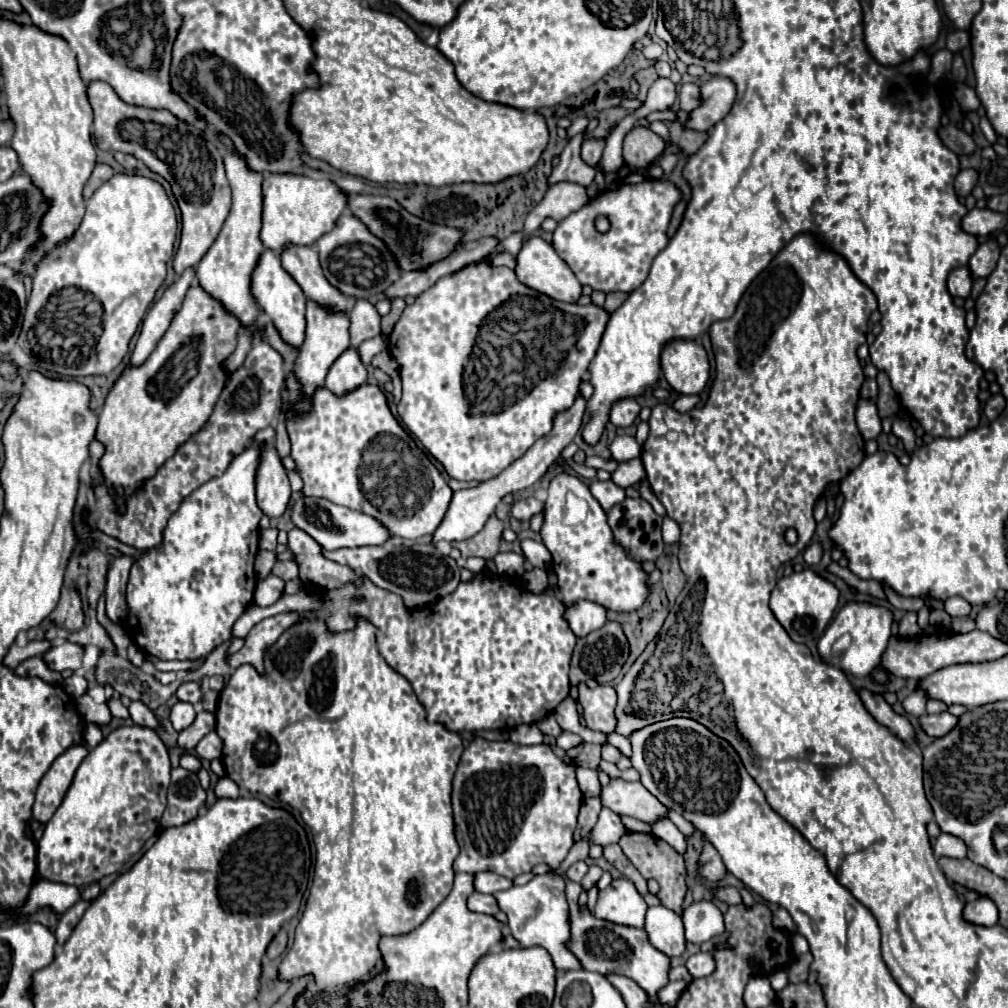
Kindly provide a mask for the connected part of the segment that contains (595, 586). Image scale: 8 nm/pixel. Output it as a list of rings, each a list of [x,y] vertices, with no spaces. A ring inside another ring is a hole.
[[[560,473],[550,481],[540,537],[552,555],[552,569],[558,577],[558,593],[564,605],[574,605],[586,599],[610,611],[630,613],[640,609],[648,599],[648,573],[642,569],[642,563],[636,563],[628,551],[624,551],[624,547],[612,539],[612,529],[606,523],[606,511],[592,497],[588,485],[582,479]],[[568,491],[586,499],[590,505],[588,517],[578,525],[564,523]]]

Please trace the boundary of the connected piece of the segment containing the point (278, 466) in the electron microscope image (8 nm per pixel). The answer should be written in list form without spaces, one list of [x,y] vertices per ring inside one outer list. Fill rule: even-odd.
[[[272,443],[262,445],[262,457],[256,475],[256,495],[258,507],[270,519],[282,517],[290,503],[290,481]]]

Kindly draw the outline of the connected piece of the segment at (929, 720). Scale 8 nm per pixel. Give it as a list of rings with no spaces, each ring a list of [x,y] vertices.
[[[938,713],[938,715],[924,715],[920,717],[920,727],[932,737],[944,737],[952,727],[956,727],[956,715],[952,713]]]

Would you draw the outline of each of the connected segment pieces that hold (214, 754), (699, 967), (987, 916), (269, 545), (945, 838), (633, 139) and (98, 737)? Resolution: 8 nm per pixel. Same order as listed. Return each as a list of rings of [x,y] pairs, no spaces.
[[[212,731],[208,733],[198,745],[196,745],[196,755],[200,759],[206,759],[206,761],[214,761],[214,759],[220,759],[222,757],[222,739]]]
[[[708,951],[708,953],[696,953],[696,955],[692,955],[686,961],[686,967],[688,967],[688,971],[694,977],[706,977],[706,975],[710,975],[716,969],[716,961],[714,961],[712,951]]]
[[[978,897],[978,899],[966,903],[964,919],[970,923],[976,923],[976,925],[984,925],[984,927],[996,925],[998,923],[998,907],[990,899]]]
[[[264,529],[260,533],[260,549],[266,549],[266,551],[274,551],[276,545],[278,545],[278,529]]]
[[[940,833],[940,837],[934,843],[934,855],[936,857],[952,857],[952,859],[964,859],[966,857],[966,845],[962,839]]]
[[[642,125],[632,127],[624,137],[624,161],[630,167],[648,167],[664,149],[664,139]]]
[[[86,725],[86,741],[88,741],[88,745],[90,745],[90,749],[94,749],[100,741],[102,741],[102,731],[96,727],[96,725]]]

